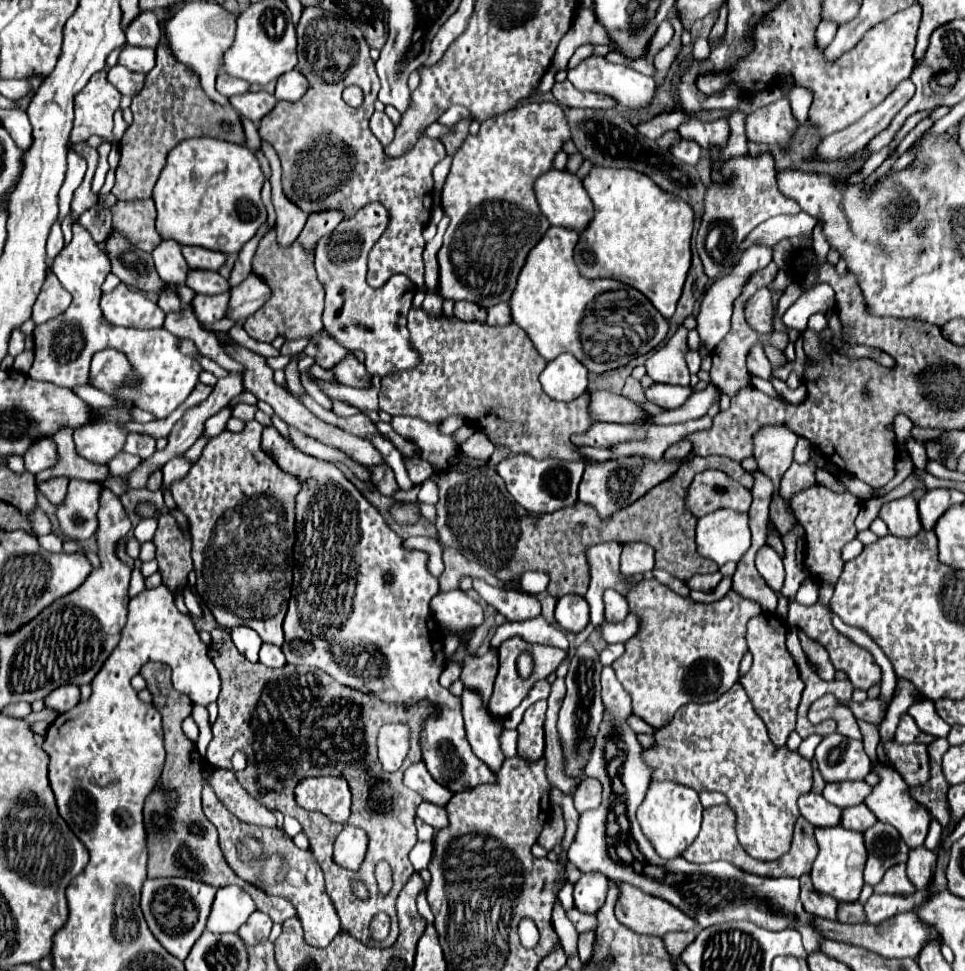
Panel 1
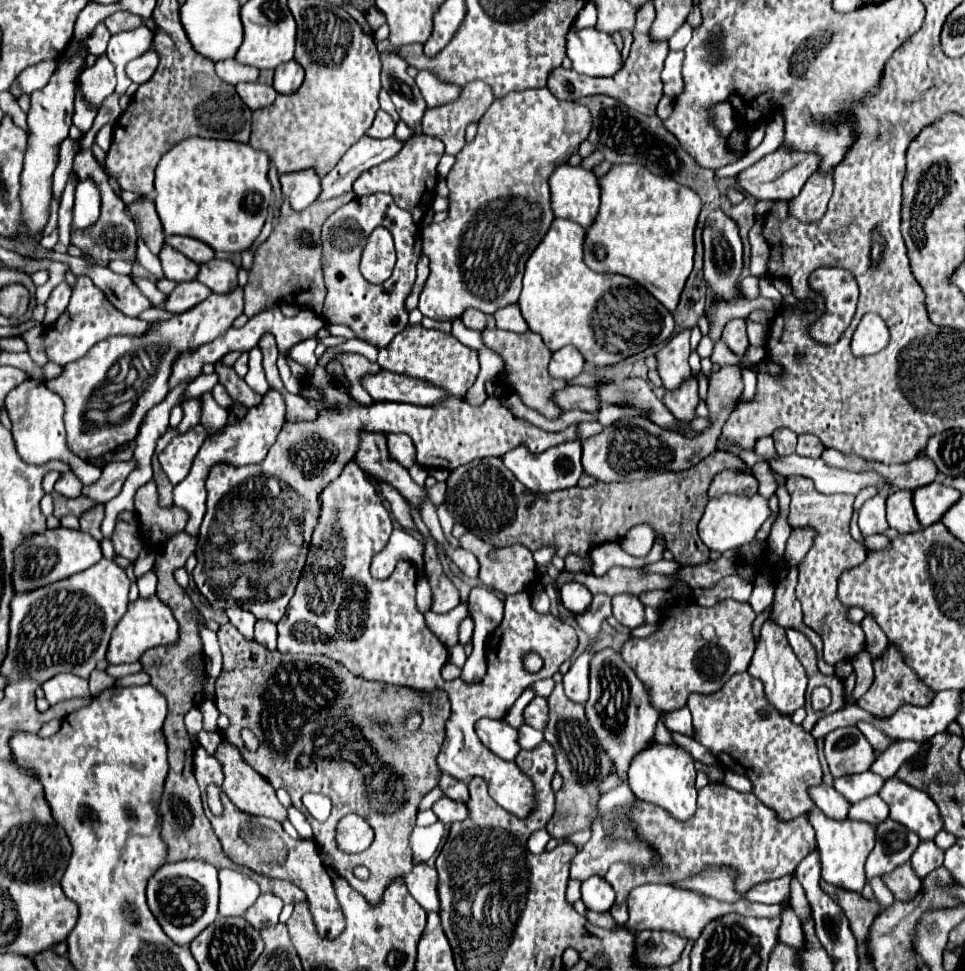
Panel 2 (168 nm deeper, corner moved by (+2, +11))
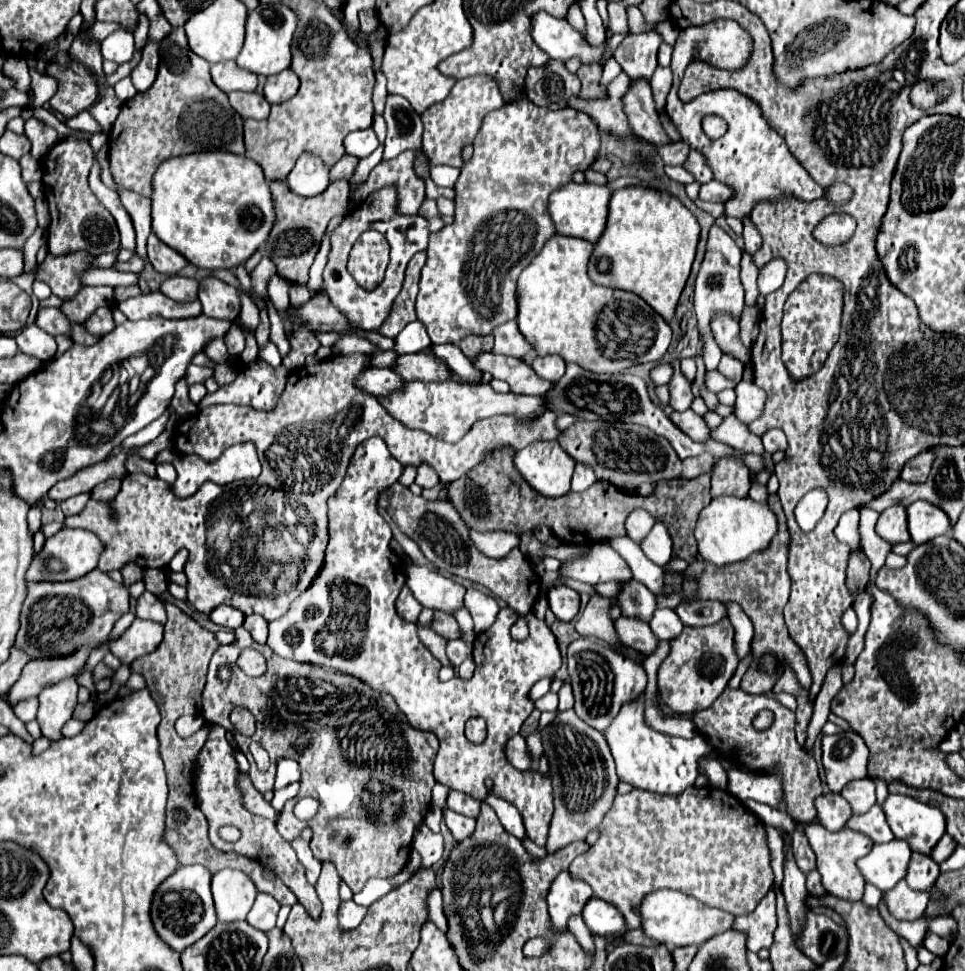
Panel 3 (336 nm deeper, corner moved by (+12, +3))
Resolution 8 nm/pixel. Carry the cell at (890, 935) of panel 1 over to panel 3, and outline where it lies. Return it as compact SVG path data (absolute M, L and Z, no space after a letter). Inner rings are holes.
M659 889L659 891L645 895L645 899L641 901L639 913L643 919L641 929L645 931L645 935L649 939L655 939L665 945L675 945L675 947L701 945L701 943L705 943L705 939L711 939L713 935L719 935L721 931L731 929L735 923L735 915L731 915L723 909L707 907L701 901L697 901L695 897L689 897L681 891L669 891L669 889ZM649 923L653 923L655 927L647 927Z

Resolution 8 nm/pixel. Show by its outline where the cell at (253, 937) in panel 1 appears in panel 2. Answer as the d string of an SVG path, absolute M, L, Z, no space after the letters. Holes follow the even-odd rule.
M261 893L259 899L253 903L253 907L249 907L249 911L245 913L245 919L255 929L277 925L283 905L285 903L279 901L277 895L273 895L273 893Z

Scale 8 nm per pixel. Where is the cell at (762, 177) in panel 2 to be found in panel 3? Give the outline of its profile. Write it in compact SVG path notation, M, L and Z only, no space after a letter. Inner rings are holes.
M709 181L709 183L701 185L701 191L699 191L699 199L713 201L713 203L727 203L733 195L735 195L735 191L731 187L717 183L717 181Z

